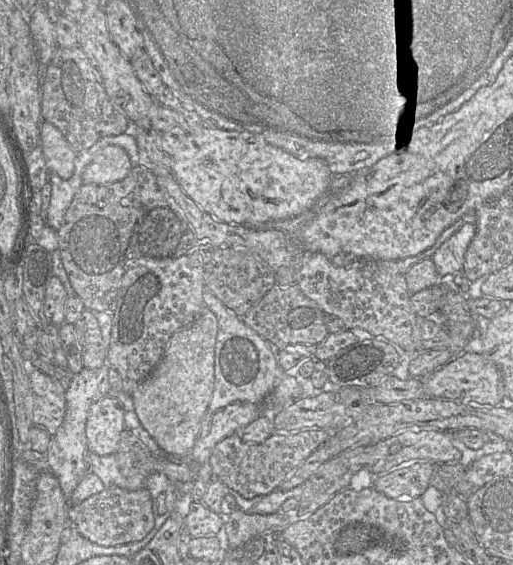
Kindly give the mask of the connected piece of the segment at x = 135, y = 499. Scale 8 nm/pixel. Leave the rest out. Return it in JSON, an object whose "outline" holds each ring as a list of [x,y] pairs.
{"outline":[[[108,488],[68,510],[70,526],[93,543],[116,546],[143,540],[155,526],[154,502],[150,491]]]}

